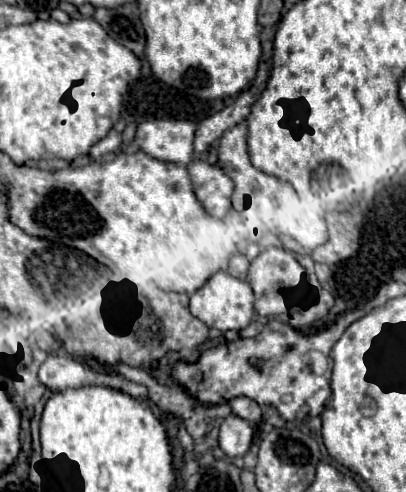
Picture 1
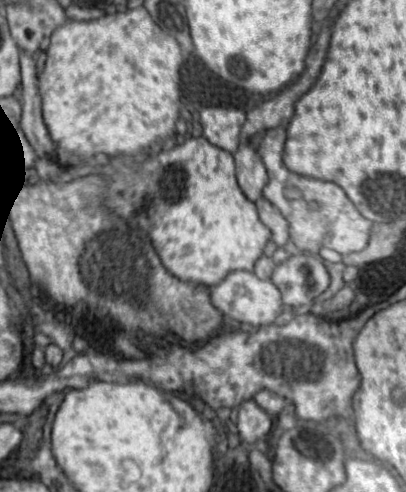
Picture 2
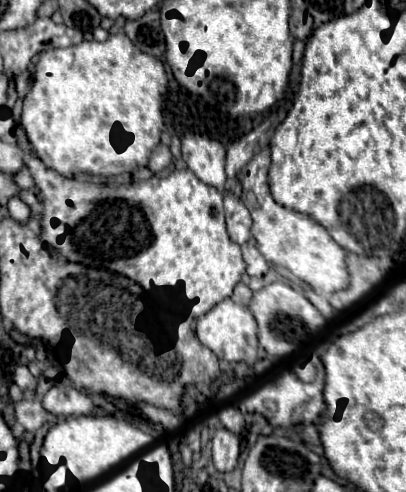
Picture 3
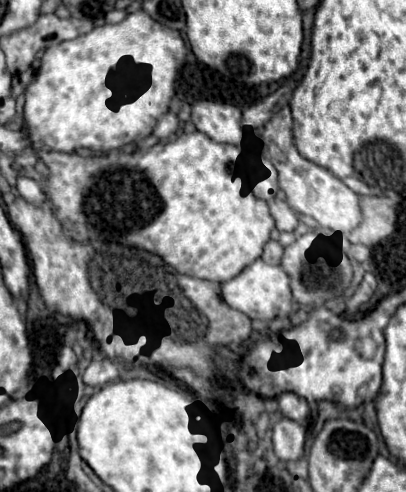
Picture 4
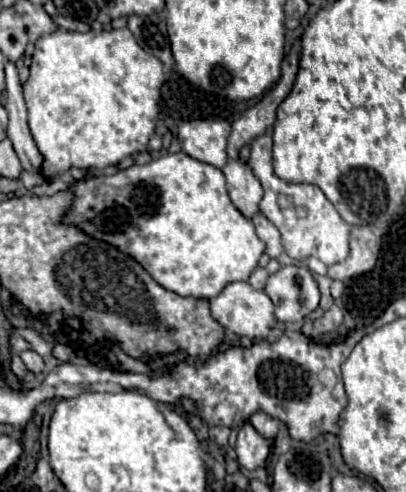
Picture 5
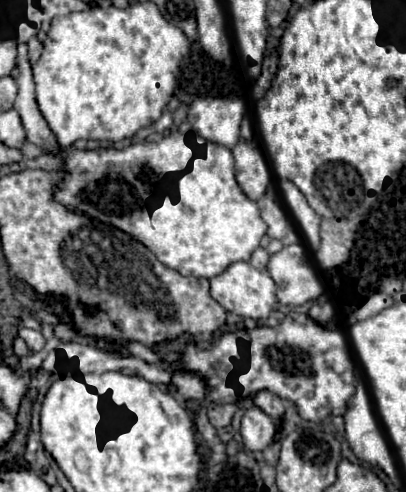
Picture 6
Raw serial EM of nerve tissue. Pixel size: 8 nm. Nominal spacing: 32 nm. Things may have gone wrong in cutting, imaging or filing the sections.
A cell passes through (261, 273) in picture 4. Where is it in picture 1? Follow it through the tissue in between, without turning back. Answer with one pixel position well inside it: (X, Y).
(229, 304)

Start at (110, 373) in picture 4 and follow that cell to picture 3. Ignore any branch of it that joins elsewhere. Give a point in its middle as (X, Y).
(61, 402)

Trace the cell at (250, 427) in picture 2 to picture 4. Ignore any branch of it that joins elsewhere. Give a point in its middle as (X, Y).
(289, 439)

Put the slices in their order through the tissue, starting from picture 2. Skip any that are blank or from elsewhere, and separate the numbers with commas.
2, 5, 6, 1, 3, 4

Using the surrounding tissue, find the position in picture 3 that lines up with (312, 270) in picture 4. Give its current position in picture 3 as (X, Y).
(281, 322)

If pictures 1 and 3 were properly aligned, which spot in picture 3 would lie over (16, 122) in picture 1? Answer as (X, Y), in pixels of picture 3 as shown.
(66, 139)

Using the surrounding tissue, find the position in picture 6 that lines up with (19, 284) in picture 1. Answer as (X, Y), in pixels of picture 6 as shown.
(52, 269)

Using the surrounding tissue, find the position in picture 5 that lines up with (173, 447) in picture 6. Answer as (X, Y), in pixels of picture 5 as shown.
(178, 463)

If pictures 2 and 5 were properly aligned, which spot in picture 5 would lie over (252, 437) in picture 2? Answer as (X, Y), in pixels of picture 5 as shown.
(251, 463)

